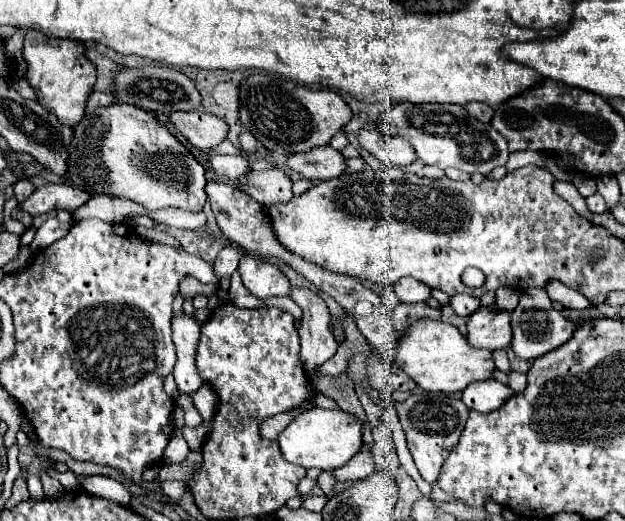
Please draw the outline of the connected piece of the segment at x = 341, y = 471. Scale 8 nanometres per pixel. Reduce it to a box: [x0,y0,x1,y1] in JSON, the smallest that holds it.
[332,447,376,481]

